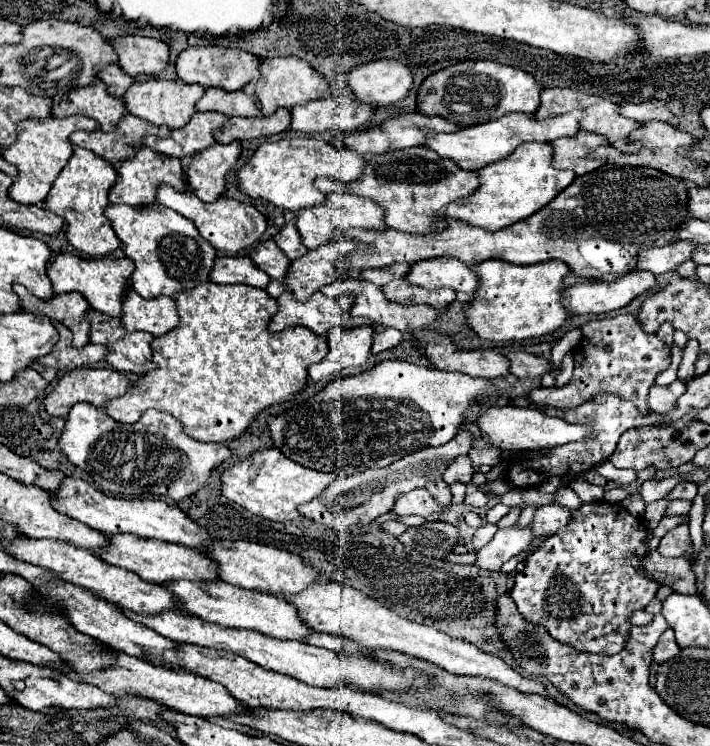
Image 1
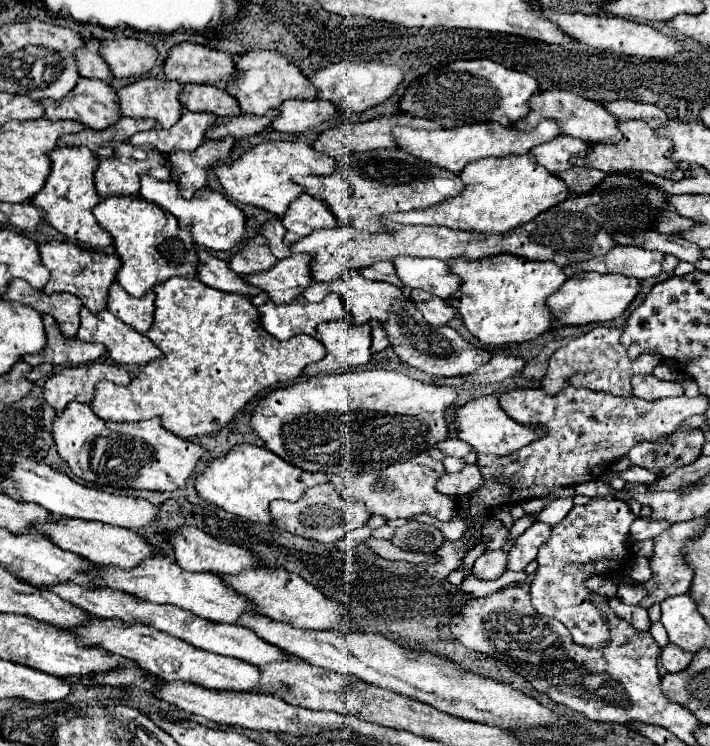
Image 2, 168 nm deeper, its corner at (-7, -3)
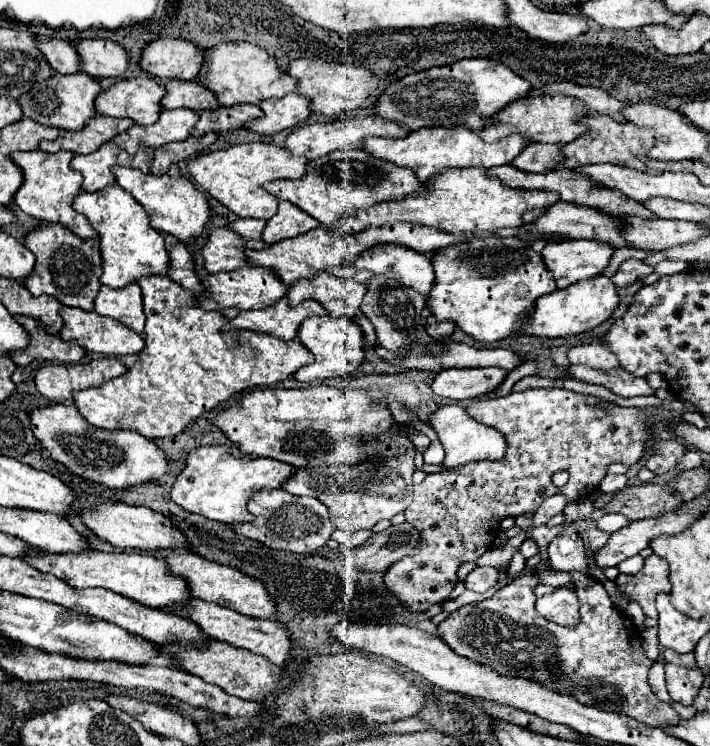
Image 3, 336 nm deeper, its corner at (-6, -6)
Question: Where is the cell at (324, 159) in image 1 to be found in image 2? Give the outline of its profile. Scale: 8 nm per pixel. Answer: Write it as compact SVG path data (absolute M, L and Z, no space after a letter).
M263 142L255 148L243 152L231 164L213 166L211 172L217 176L219 184L233 202L251 204L263 208L275 216L283 216L289 204L303 194L303 188L293 182L295 174L331 174L335 172L337 162L321 152L315 152L305 142Z

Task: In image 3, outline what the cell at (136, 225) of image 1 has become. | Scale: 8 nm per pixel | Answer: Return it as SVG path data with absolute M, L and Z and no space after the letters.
M120 185L104 187L104 191L86 193L82 191L74 199L74 209L88 217L90 225L100 235L100 253L104 259L102 285L112 289L136 283L142 277L166 275L170 269L170 257L164 245L164 235L150 225L150 215L146 209L128 195Z

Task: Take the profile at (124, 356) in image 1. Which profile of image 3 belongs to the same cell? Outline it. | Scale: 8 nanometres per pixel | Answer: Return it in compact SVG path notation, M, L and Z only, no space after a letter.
M62 307L60 311L64 315L64 327L60 331L60 337L64 341L76 341L80 343L80 347L84 347L86 351L92 353L100 353L100 355L130 355L130 353L140 353L146 345L144 339L138 333L132 333L128 327L124 327L122 323L110 319L110 317L102 317L96 311L80 311L74 307Z

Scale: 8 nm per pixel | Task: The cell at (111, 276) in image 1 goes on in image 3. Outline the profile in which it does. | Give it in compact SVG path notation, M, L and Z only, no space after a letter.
M40 225L26 235L24 245L36 255L34 273L26 279L26 289L32 295L52 295L62 305L80 307L84 311L94 311L94 299L102 287L102 255L98 249L98 239L80 239L62 225Z

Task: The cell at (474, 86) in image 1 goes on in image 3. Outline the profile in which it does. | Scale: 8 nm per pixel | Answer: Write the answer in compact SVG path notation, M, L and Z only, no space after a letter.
M462 59L446 67L432 67L428 71L412 73L396 83L392 83L376 101L376 113L384 119L404 123L410 131L420 127L472 127L480 131L482 127L494 125L494 115L498 115L506 105L526 97L530 93L530 83L518 77L510 67L496 63L492 59Z

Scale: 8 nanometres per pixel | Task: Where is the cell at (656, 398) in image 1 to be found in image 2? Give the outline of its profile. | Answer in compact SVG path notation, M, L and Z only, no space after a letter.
M641 374L631 378L631 388L633 388L633 396L645 398L645 400L683 394L683 388L677 382L665 382L665 380L657 380L655 376L641 376Z

